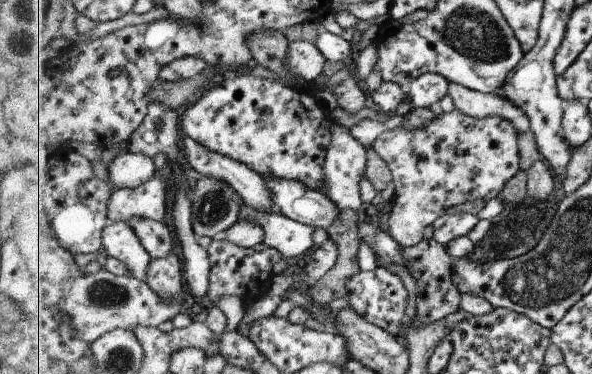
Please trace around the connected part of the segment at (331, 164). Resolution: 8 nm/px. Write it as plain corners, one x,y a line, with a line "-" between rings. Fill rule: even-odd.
334,123
332,127
332,144
325,157
322,166
324,194
336,204
336,208
340,210
358,210
363,203
363,196
360,192
360,182
364,180
366,174
366,164
368,164
367,146
360,144
350,128
342,126
342,124

